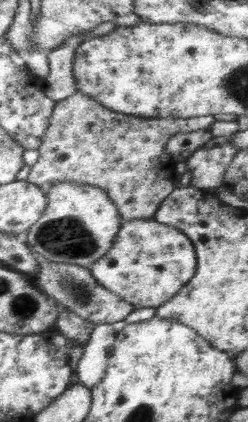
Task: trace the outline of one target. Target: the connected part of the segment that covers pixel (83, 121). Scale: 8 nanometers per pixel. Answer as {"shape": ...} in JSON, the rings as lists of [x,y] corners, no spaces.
{"shape":[[[75,91],[72,96],[55,104],[48,128],[44,131],[41,145],[37,148],[39,159],[30,168],[26,182],[45,191],[52,185],[66,181],[97,186],[106,191],[106,195],[116,205],[117,211],[125,221],[134,218],[150,219],[165,201],[166,196],[175,189],[174,185],[179,175],[180,166],[174,166],[173,160],[166,156],[166,143],[180,132],[209,129],[214,121],[214,115],[192,118],[144,118],[122,114],[102,106],[83,92]]]}

